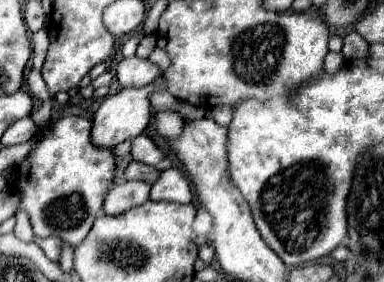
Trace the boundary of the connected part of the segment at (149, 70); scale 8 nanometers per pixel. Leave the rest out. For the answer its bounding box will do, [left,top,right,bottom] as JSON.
[116,58,160,88]

